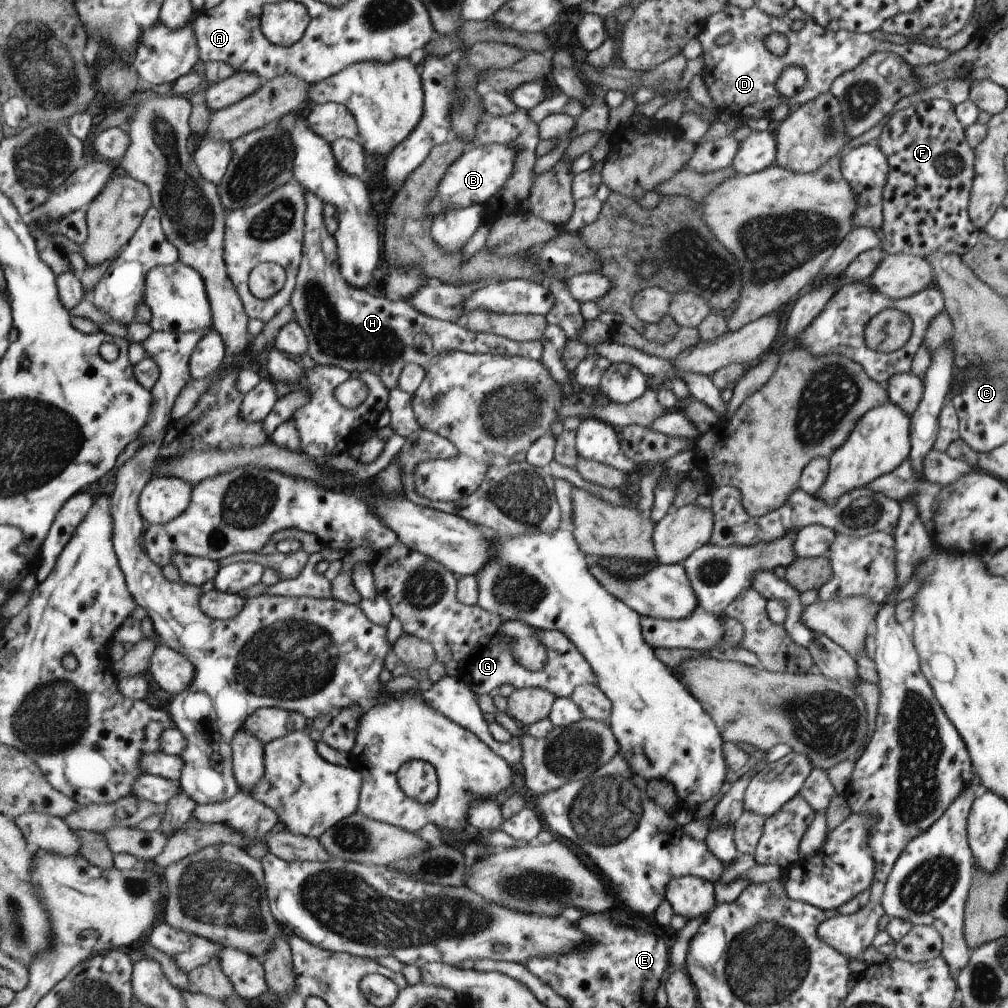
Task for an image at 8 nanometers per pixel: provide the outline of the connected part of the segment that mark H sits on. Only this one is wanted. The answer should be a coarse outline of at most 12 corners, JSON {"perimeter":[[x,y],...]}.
{"perimeter":[[306,192],[292,308],[309,356],[391,392],[409,363],[462,351],[539,361],[473,333],[349,288],[325,202]]}

